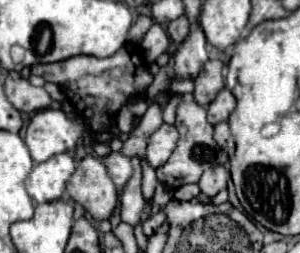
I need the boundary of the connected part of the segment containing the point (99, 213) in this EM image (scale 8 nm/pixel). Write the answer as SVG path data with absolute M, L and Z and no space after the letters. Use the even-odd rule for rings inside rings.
M88 154L80 160L74 176L70 176L66 190L70 198L86 208L94 220L110 218L116 202L118 190L106 172L100 158Z

